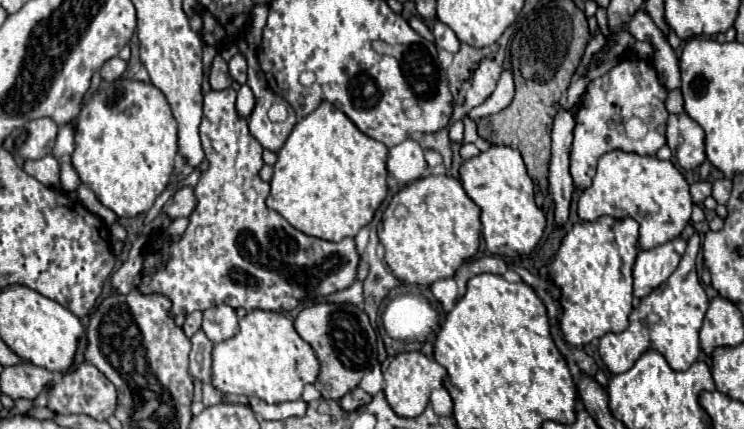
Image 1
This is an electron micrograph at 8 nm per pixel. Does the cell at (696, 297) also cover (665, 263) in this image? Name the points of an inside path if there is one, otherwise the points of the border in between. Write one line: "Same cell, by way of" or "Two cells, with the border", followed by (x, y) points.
Two cells, with the border (653, 291), (654, 288), (658, 288), (660, 284), (666, 282), (672, 275), (672, 272), (678, 268), (687, 246)

